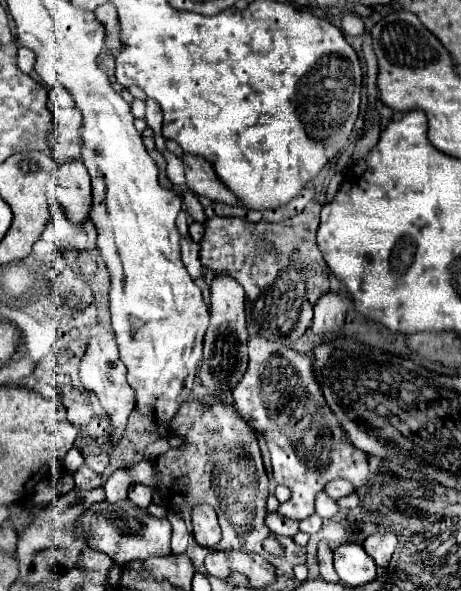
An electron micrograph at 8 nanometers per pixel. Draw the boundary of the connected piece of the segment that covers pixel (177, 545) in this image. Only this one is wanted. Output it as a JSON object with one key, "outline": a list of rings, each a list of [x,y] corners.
{"outline":[[[166,516],[168,520],[172,520],[172,552],[174,554],[184,554],[186,552],[186,546],[190,542],[190,534],[186,530],[186,524],[184,520],[176,520],[176,516]]]}

